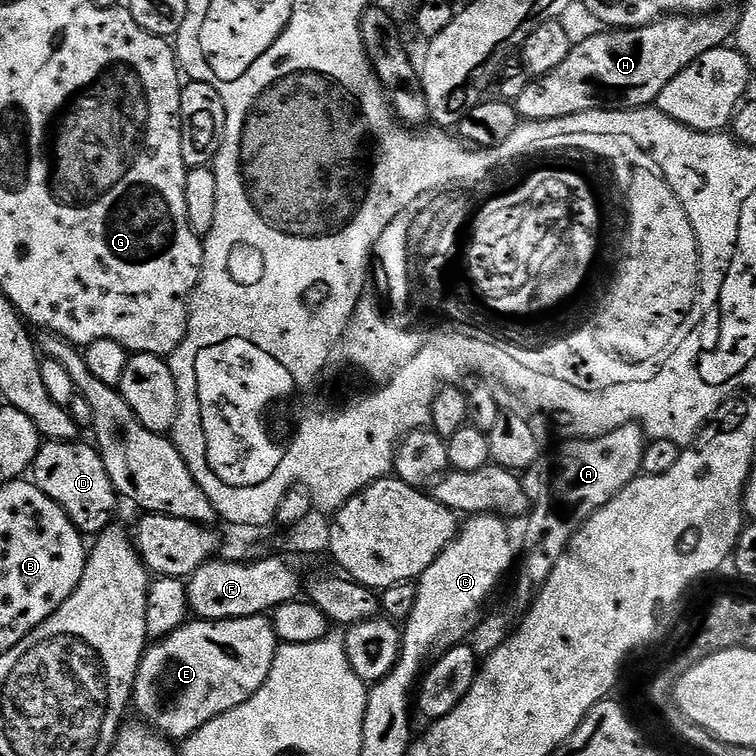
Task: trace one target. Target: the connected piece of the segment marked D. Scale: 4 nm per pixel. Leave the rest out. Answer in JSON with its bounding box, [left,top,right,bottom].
[31,440,118,534]

